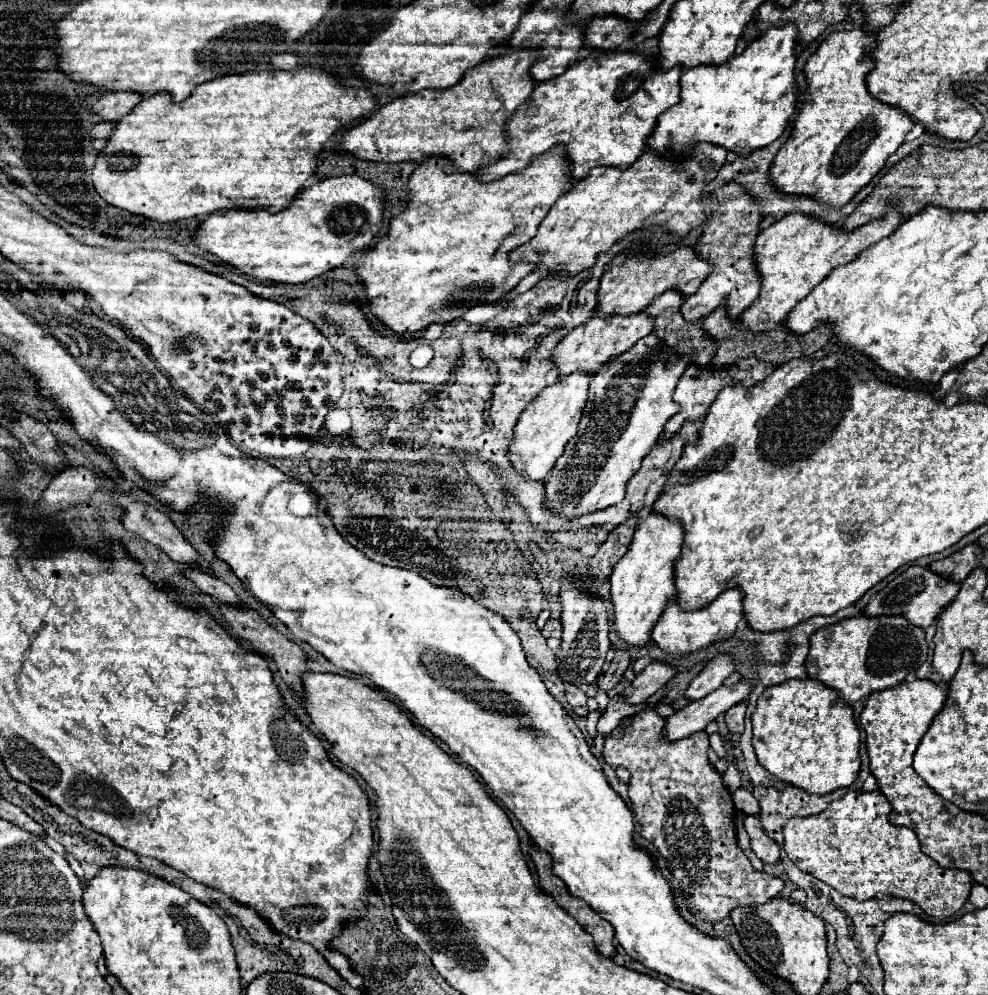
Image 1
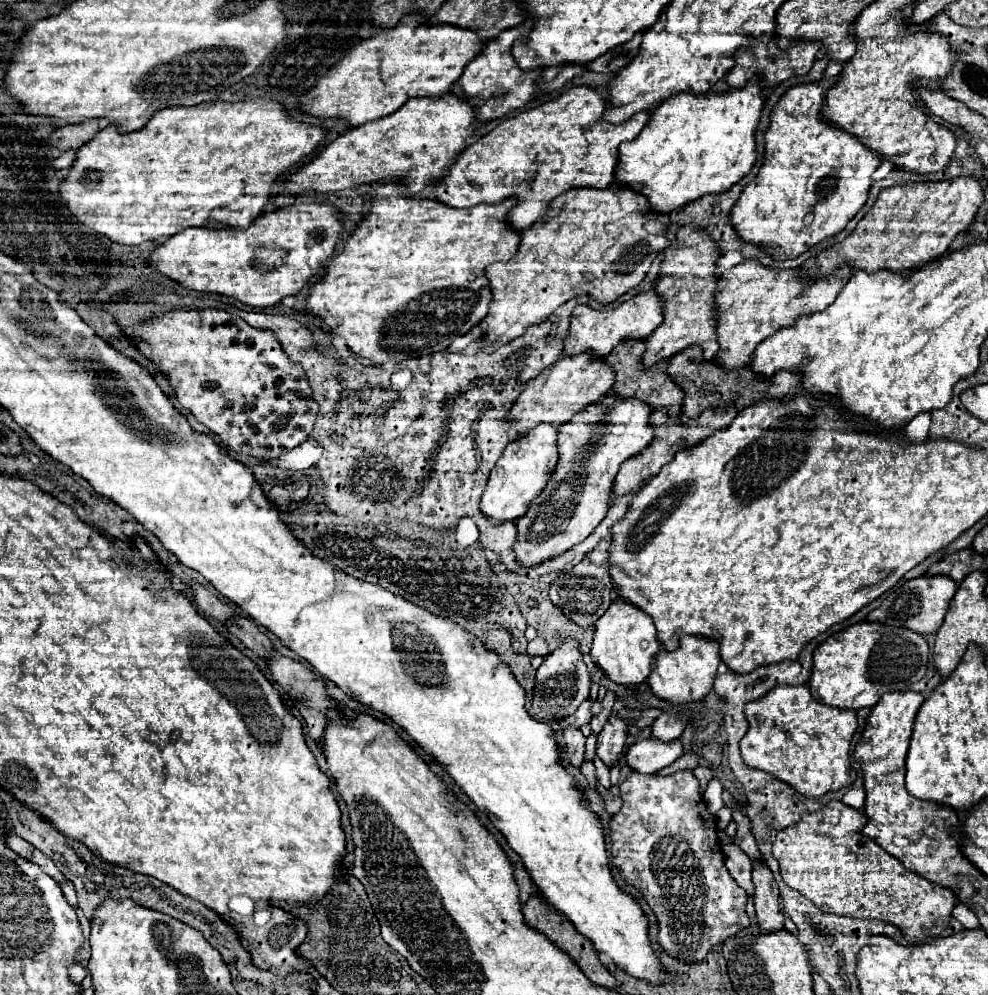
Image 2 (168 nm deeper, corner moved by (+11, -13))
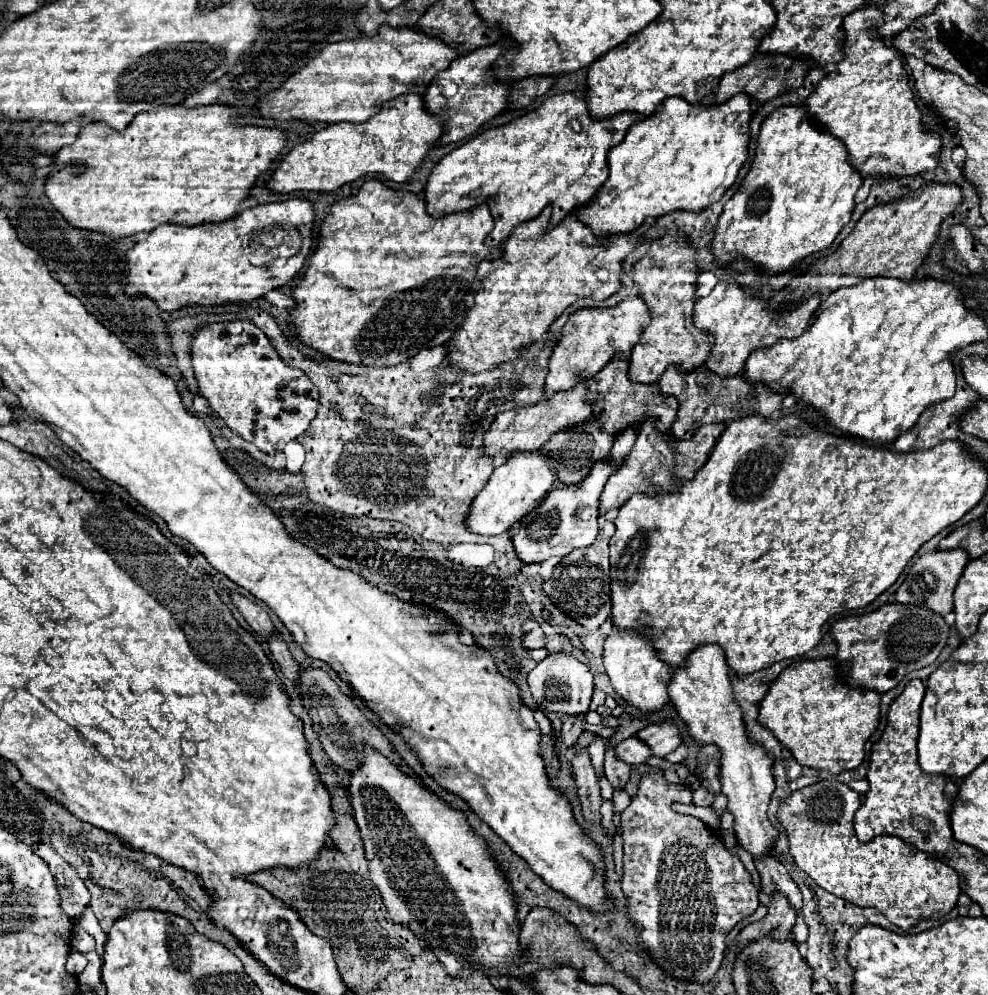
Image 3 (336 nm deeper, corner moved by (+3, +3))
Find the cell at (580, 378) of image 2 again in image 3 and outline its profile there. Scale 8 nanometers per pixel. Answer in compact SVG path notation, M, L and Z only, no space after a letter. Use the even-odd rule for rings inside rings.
M579 382L575 388L571 388L567 392L557 392L547 402L541 400L541 402L527 406L527 408L515 408L515 410L497 414L495 420L491 422L489 430L483 436L485 456L509 458L515 452L537 452L537 450L541 450L541 446L551 438L551 434L567 428L569 424L583 422L591 416L593 406L589 406L585 402L585 394L587 394L587 386L583 382Z

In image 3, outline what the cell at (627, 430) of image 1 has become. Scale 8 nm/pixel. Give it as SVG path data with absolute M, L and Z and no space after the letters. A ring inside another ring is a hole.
M627 428L621 434L617 434L613 450L611 450L611 460L597 462L591 468L589 476L581 484L553 488L549 492L549 496L545 498L545 502L539 508L535 508L529 516L525 516L525 520L519 522L519 530L517 530L517 534L513 532L511 540L515 546L515 554L519 556L521 562L535 564L535 562L545 562L551 556L563 558L577 548L585 548L585 546L593 544L593 540L597 538L597 532L599 532L599 524L597 524L599 496L603 492L607 478L619 468L619 464L631 452L635 438L637 438L637 428Z

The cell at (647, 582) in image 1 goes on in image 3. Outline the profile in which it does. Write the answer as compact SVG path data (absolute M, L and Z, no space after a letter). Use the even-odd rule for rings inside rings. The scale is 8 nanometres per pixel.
M611 632L605 640L605 652L603 652L603 664L609 674L613 690L633 708L641 712L657 712L669 704L667 684L673 676L673 668L657 658L657 652L653 652L653 646L649 638L637 634L637 632Z

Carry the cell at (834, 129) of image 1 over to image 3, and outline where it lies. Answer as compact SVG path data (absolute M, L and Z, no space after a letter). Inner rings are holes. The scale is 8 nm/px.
M805 106L777 108L763 122L751 170L743 178L733 198L725 204L721 220L717 222L711 240L715 264L719 268L727 268L741 256L753 262L765 274L791 272L809 254L823 252L831 246L839 230L851 220L851 212L855 206L853 198L861 184L863 178L847 162L847 150L843 148L841 140L837 140L825 130L819 130L819 126L815 126L809 118Z

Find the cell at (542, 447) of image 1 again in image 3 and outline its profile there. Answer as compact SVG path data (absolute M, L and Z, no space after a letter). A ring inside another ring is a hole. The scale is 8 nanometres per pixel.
M543 450L517 452L511 458L507 458L505 464L493 470L489 482L475 496L467 512L469 530L483 536L499 536L511 530L511 526L519 522L523 516L527 516L533 508L537 508L537 504L541 504L547 492L555 486L557 472L551 468L551 462L551 458L543 456Z

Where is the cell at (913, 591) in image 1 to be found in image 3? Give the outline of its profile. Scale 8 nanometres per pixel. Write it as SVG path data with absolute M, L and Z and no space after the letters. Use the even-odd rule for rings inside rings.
M959 548L959 550L935 550L929 554L923 554L911 566L905 582L895 592L895 602L931 608L933 612L937 612L941 616L949 614L953 610L953 590L955 590L967 562L969 562L969 554L963 548Z

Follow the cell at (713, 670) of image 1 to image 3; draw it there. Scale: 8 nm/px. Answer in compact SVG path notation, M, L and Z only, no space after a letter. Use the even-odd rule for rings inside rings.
M673 722L645 726L643 730L637 732L637 738L651 748L653 756L661 756L661 758L667 756L669 752L673 752L681 744L679 730Z

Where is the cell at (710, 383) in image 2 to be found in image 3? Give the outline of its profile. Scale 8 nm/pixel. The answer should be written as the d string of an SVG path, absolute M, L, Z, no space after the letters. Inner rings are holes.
M669 366L659 380L659 388L661 388L661 394L675 396L679 402L677 420L671 428L671 434L673 434L671 444L675 440L689 440L697 432L697 428L701 428L703 424L729 424L733 420L739 420L741 416L751 416L751 414L771 416L771 412L781 410L783 398L785 398L785 394L767 394L767 386L759 386L753 382L747 384L743 374L721 378L713 372L707 372L705 368L697 368L685 374L677 370L675 366Z

